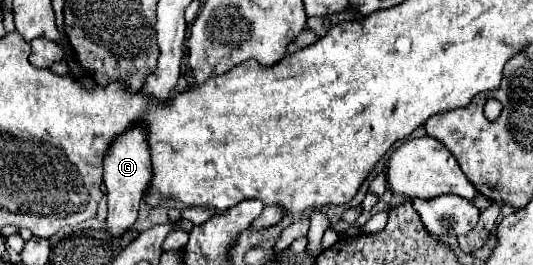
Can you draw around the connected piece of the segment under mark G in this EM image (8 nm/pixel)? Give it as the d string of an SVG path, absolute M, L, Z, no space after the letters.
M136 125L128 129L116 143L112 143L106 159L104 159L104 185L106 185L106 197L108 197L108 217L106 217L106 231L112 239L120 239L122 233L126 233L140 209L142 195L148 187L152 167L150 167L150 155L148 155L148 141L144 135L144 127Z

